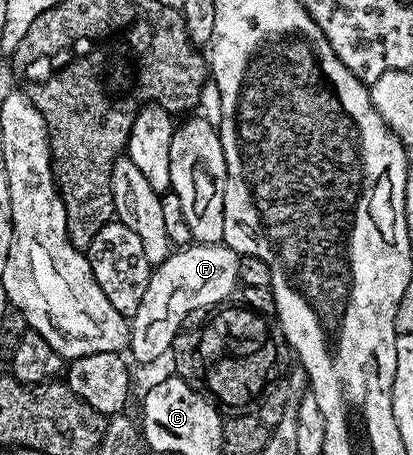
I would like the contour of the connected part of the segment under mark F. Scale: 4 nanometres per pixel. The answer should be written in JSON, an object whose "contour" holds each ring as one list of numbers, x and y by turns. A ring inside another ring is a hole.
{"contour":[[192,243,173,250,164,263,155,266,148,288,140,299,136,315,130,319,129,352,134,361,144,363,170,350,171,343,181,332,182,320,193,309,212,309,226,300,239,286,241,256,224,243,217,245]]}

